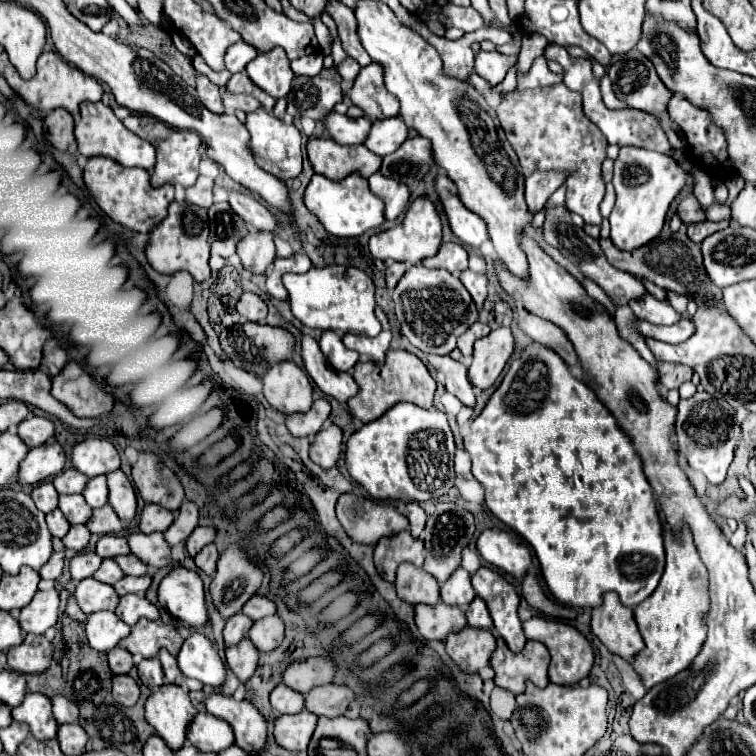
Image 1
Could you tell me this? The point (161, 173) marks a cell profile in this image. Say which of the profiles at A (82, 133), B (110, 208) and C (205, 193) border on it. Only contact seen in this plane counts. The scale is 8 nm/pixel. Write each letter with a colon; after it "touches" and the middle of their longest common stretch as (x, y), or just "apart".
A: touches (143, 139)
B: touches (160, 185)
C: touches (194, 183)

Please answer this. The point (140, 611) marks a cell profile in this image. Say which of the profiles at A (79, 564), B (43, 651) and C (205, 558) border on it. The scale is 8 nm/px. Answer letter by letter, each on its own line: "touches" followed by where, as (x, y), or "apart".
A: apart
B: apart
C: apart

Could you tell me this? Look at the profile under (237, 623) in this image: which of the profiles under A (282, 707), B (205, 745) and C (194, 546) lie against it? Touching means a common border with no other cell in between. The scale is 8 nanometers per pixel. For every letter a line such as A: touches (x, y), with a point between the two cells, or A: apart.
A: apart
B: apart
C: apart

